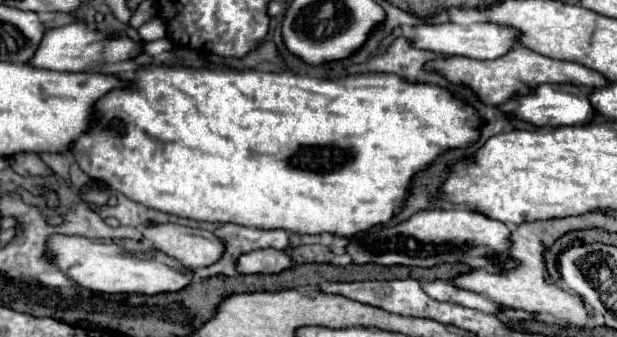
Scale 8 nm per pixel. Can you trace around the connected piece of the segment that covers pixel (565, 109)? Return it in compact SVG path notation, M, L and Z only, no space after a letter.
M542 84L538 90L530 96L516 96L512 98L518 108L510 116L518 116L524 122L534 124L536 128L562 128L562 126L584 126L594 120L596 110L588 98L588 90L572 86L572 84Z

